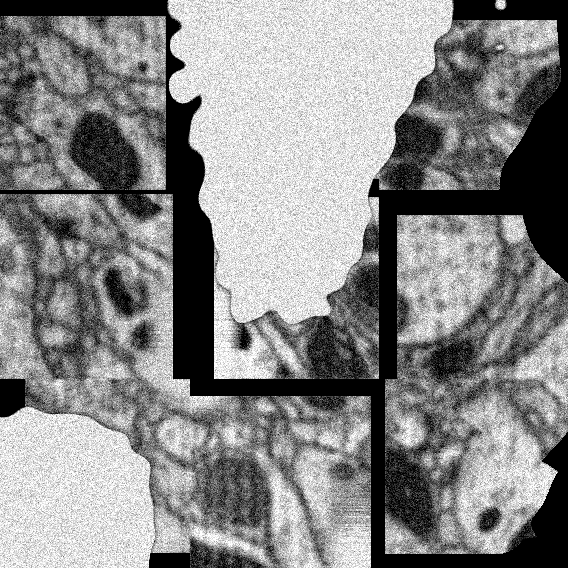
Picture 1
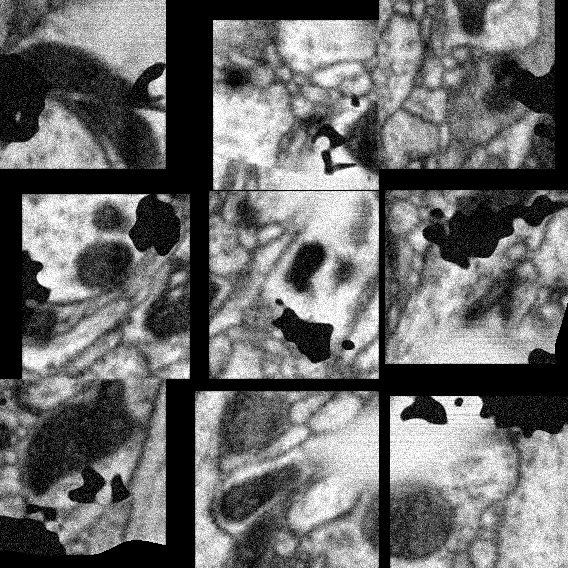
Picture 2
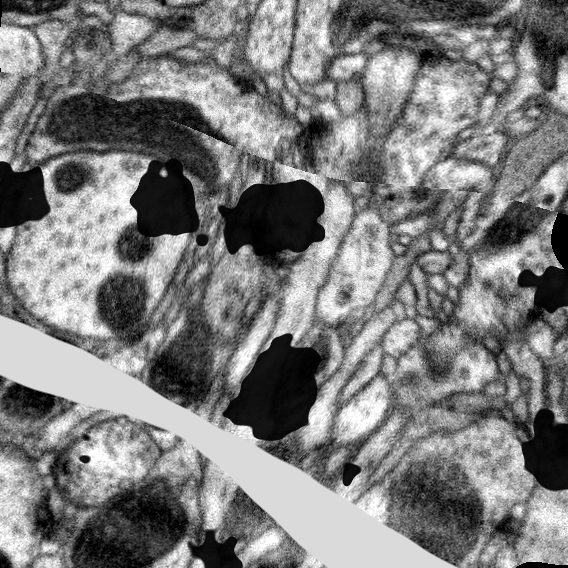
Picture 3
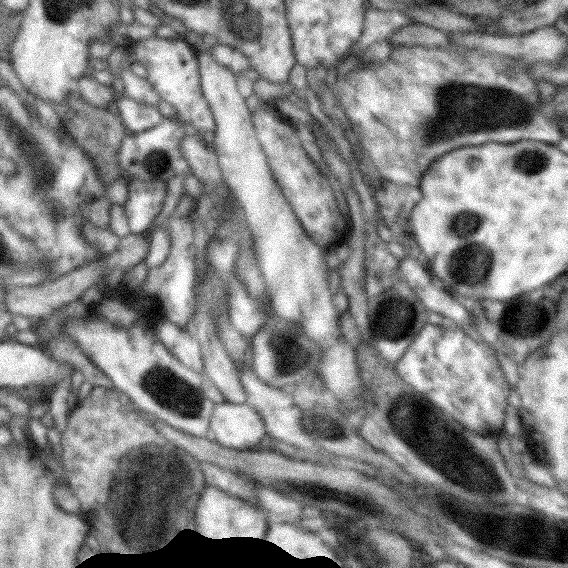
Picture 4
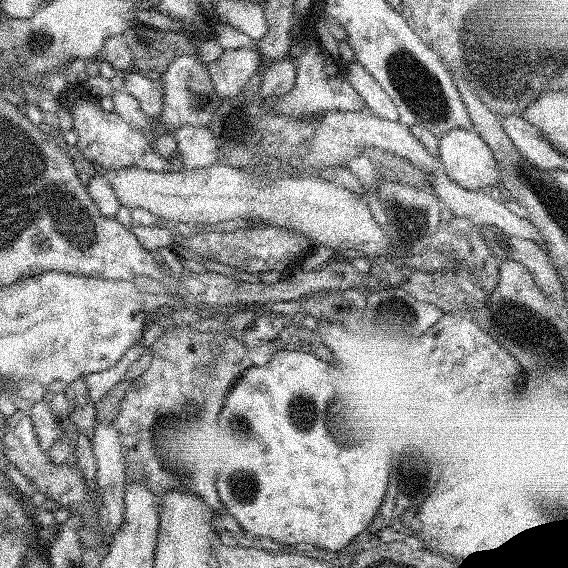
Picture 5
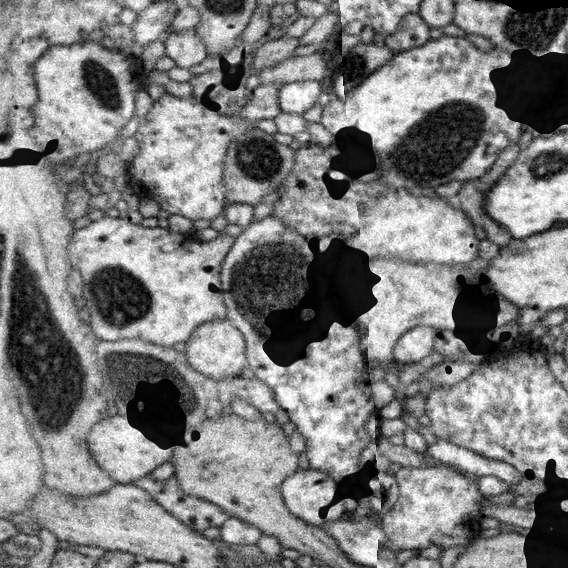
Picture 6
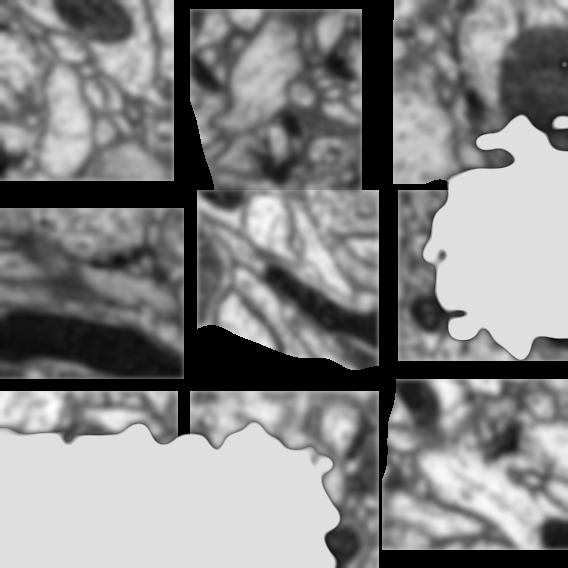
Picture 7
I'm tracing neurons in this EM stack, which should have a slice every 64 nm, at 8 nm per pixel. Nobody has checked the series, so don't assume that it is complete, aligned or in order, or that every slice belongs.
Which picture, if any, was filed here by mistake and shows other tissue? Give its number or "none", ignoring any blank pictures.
6

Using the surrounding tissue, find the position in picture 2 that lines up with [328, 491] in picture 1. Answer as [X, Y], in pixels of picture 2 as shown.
[125, 402]

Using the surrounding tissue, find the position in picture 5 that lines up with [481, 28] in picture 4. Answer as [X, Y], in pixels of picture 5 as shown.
[92, 458]

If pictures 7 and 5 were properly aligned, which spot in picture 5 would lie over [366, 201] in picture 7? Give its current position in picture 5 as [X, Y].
[462, 273]

